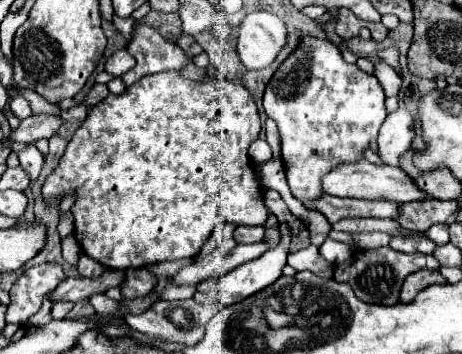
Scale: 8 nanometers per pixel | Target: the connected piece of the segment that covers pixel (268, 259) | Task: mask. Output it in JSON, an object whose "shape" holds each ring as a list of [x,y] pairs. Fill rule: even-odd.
{"shape":[[[282,224],[279,228],[282,234],[281,241],[275,249],[269,249],[259,259],[253,259],[237,267],[217,283],[217,297],[215,297],[217,303],[221,305],[239,303],[281,277],[281,271],[287,265],[291,235],[287,229],[288,225]]]}

